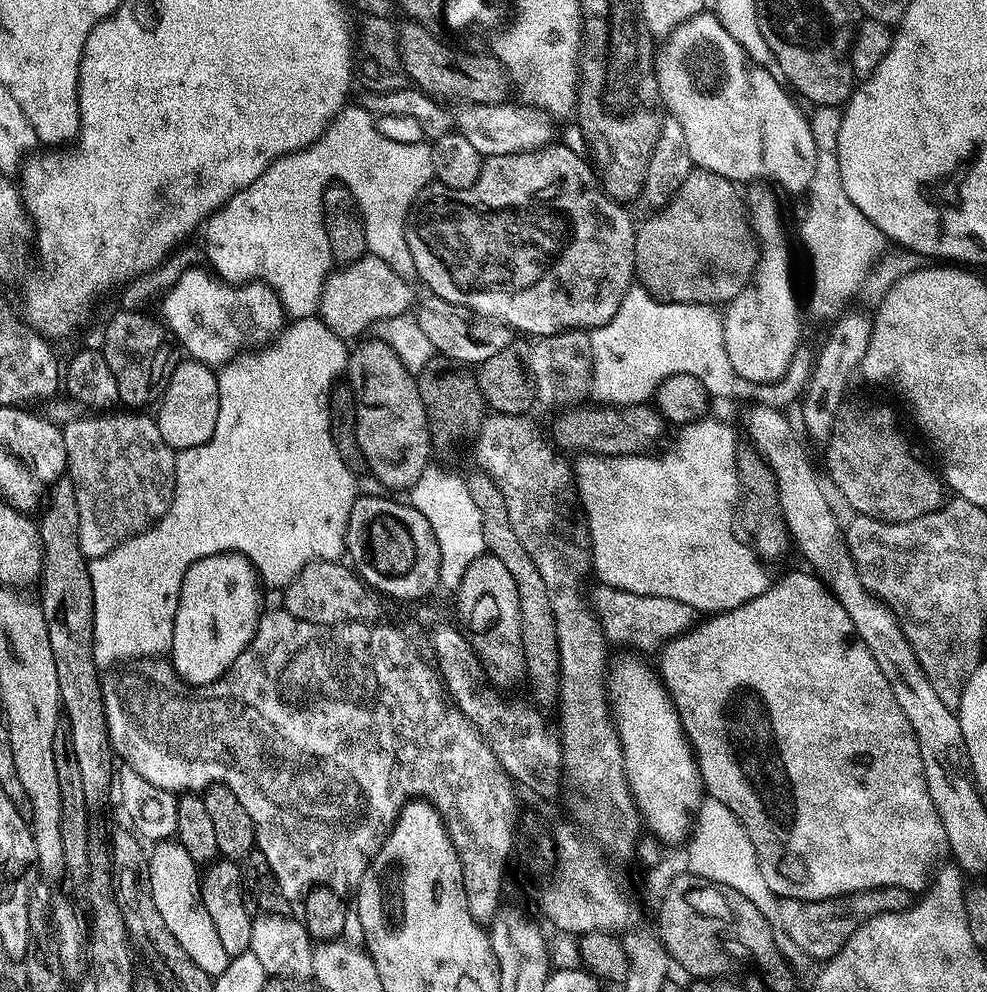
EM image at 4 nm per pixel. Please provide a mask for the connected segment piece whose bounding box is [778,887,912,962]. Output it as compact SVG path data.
M901 887L871 888L849 896L835 896L832 900L781 900L778 906L778 928L792 939L796 948L819 962L826 962L870 918L885 916L887 913L905 912L911 908L912 894Z

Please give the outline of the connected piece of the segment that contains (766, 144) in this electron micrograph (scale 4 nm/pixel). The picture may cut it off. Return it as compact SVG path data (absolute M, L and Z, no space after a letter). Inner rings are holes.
M711 11L699 12L681 21L675 30L663 37L661 44L664 45L661 48L659 45L654 56L660 99L667 115L673 116L678 126L682 126L682 134L686 134L686 146L693 165L722 174L722 178L733 182L766 182L771 177L788 192L807 190L810 178L814 178L816 161L809 117L800 113L789 89L769 69L754 63L742 46L730 38L720 19Z

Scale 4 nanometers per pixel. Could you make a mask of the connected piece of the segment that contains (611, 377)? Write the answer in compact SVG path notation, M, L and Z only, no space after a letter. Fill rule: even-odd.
M639 286L629 288L614 318L591 329L592 337L592 396L604 406L648 404L655 397L663 380L672 375L688 374L701 380L712 398L728 396L738 385L734 366L726 358L724 322L716 310L702 310L698 304L666 304Z

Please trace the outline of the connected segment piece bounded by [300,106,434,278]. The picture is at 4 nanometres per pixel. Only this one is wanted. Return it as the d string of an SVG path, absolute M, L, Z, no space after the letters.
M345 106L329 122L328 129L323 134L324 144L320 144L320 148L313 148L309 145L312 152L304 148L304 156L300 156L300 160L332 160L332 168L340 172L339 183L351 190L360 207L360 213L364 216L368 252L382 258L382 262L386 262L386 266L390 266L390 270L394 270L400 276L412 278L416 276L416 270L410 247L407 246L407 227L413 204L419 197L420 191L434 180L432 150L424 142L411 144L408 140L391 140L390 137L383 136L372 123L374 123L374 117L365 108Z

